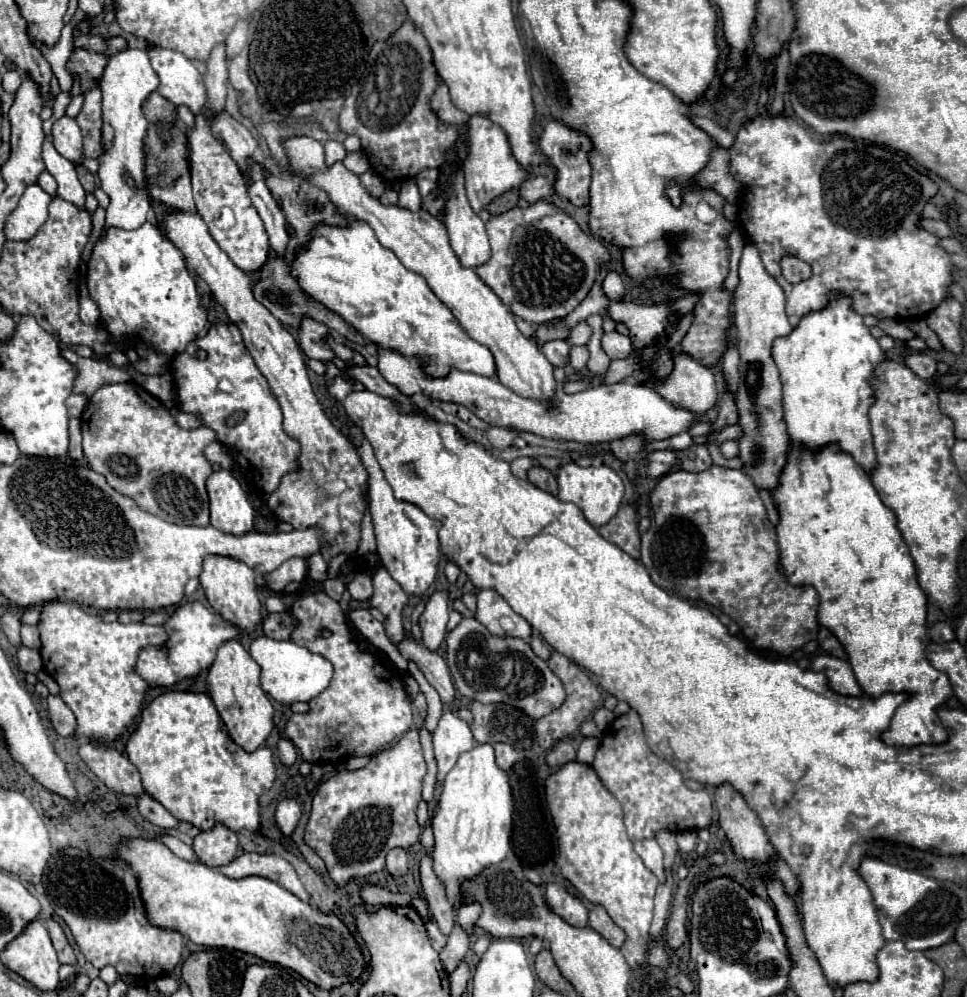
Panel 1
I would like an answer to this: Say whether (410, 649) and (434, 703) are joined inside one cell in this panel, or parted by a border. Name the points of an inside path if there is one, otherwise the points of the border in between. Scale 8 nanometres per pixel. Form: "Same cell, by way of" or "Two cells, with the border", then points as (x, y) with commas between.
Two cells, with the border (408, 661), (415, 663), (421, 670), (421, 673), (425, 675), (427, 681), (439, 692), (444, 706)

